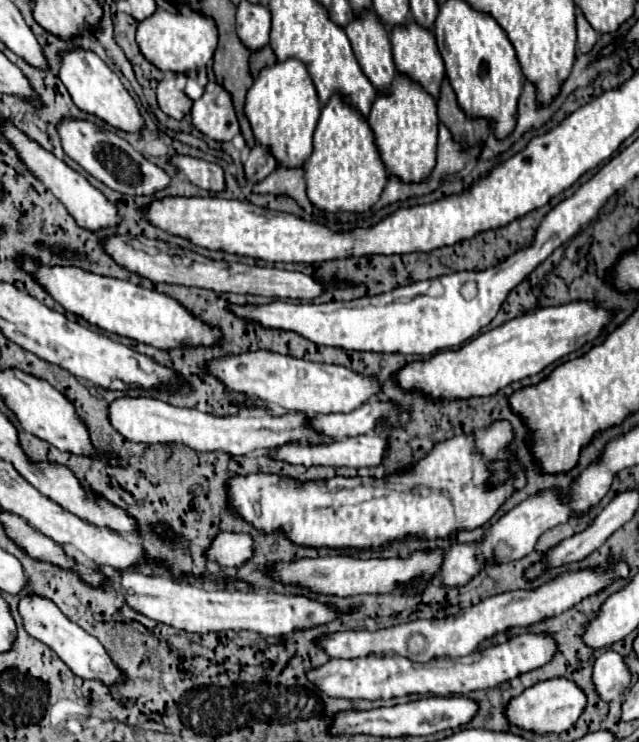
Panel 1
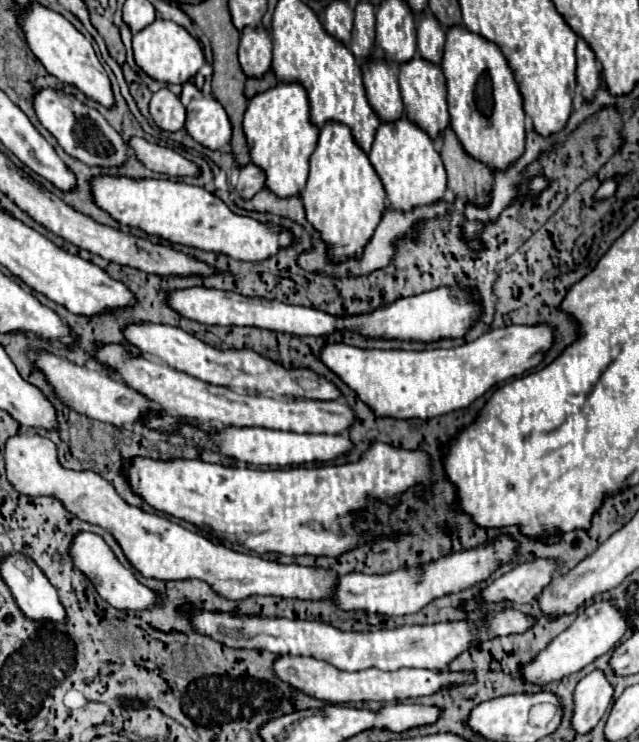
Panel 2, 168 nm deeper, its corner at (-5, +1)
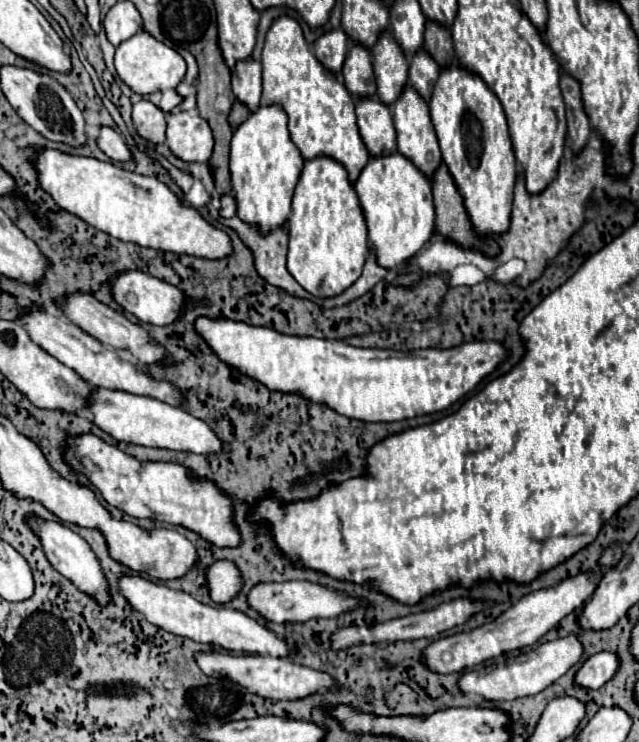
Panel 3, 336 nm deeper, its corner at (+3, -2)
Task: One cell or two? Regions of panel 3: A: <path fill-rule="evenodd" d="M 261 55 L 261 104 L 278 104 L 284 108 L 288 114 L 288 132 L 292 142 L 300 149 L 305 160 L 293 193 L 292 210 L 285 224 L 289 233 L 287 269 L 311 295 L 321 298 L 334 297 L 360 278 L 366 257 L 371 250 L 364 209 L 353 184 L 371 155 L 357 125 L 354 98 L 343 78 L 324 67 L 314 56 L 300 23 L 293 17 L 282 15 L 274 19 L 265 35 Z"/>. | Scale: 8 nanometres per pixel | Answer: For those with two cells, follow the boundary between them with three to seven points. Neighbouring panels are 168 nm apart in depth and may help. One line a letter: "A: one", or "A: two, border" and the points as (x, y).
A: two, border (305, 160), (320, 153), (327, 154), (335, 158), (345, 168), (348, 178), (352, 182)

